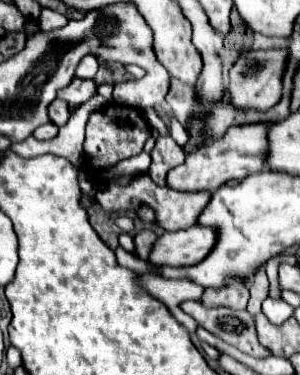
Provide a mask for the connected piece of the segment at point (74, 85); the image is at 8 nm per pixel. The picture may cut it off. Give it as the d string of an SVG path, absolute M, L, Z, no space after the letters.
M73 77L71 85L67 85L65 89L59 91L57 97L69 101L69 105L75 109L81 101L87 101L89 97L93 97L97 93L97 85L93 79L81 79L81 77Z

